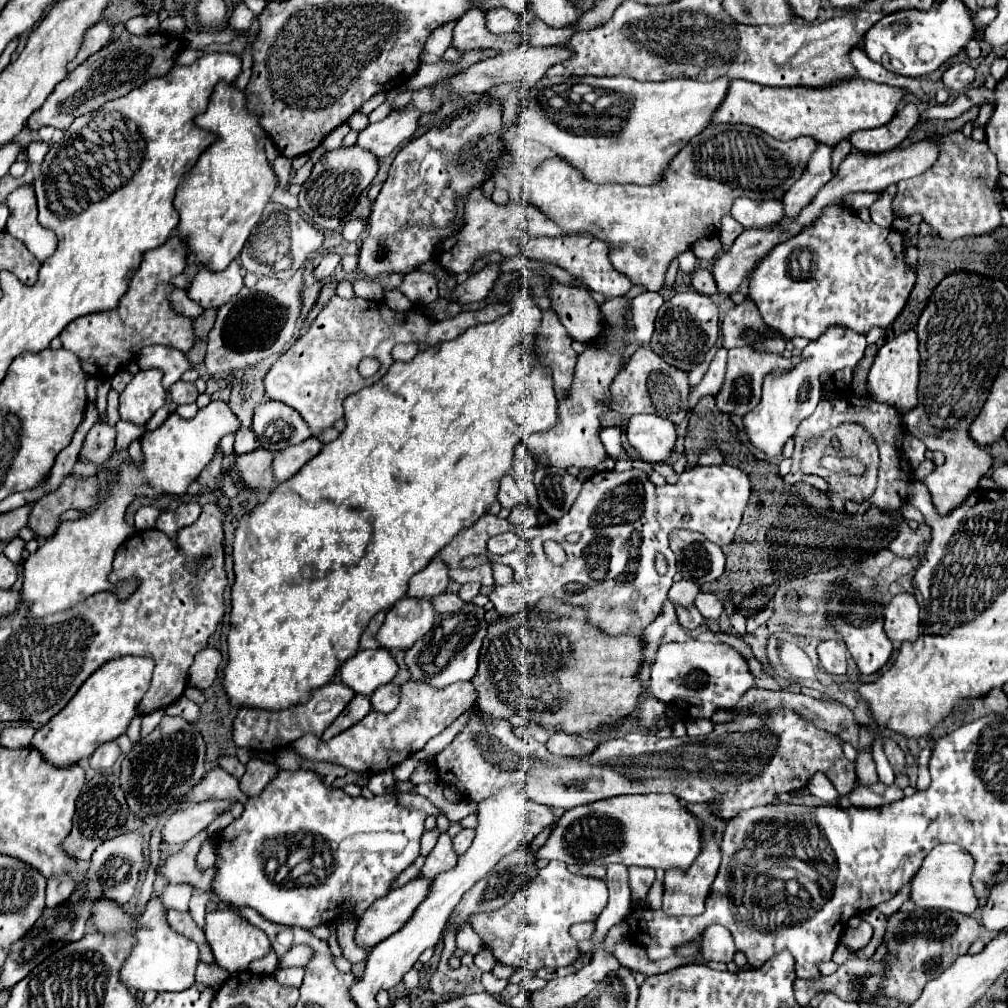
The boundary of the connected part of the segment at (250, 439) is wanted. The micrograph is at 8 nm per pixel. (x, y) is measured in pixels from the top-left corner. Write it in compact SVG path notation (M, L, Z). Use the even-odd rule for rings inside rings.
M241 427L241 429L237 431L237 435L235 435L235 453L237 453L237 455L249 453L249 451L253 451L255 447L257 447L257 439L255 439L253 431Z

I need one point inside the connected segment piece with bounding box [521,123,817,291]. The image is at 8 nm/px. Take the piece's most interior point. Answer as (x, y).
(724, 162)

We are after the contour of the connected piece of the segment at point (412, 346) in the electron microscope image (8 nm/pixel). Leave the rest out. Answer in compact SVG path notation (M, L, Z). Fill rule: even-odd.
M409 343L409 344L397 344L400 345L399 348L403 348L405 350L405 353L397 353L397 352L392 352L391 355L395 361L411 361L413 357L417 354L418 352L418 345L415 343Z

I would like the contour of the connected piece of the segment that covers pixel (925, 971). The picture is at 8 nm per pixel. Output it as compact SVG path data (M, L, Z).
M913 911L909 919L907 917L899 919L899 913L895 913L893 917L889 917L889 925L883 935L883 939L887 941L887 949L897 951L897 959L893 959L893 971L889 971L889 975L881 975L877 961L849 959L847 963L839 965L839 969L829 977L821 977L813 981L797 979L795 999L801 1007L807 1007L811 997L817 991L825 989L835 993L843 1001L855 1001L855 999L861 999L861 995L865 997L873 995L873 999L893 997L899 1003L913 1003L921 995L925 983L941 975L947 967L955 963L957 957L967 953L969 945L975 941L979 927L981 925L977 925L977 921L971 915L953 913L953 911Z

